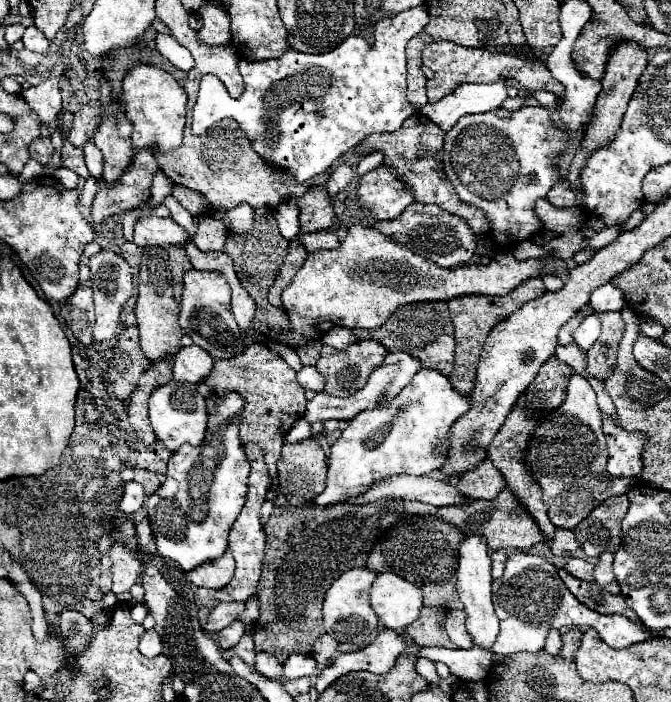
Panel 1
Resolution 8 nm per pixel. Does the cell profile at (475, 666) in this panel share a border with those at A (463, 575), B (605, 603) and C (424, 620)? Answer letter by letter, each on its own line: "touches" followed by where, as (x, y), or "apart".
A: touches (481, 647)
B: apart
C: touches (439, 646)

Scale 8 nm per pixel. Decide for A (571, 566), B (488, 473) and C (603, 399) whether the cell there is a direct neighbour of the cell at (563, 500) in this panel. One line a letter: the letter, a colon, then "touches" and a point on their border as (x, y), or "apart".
A: apart
B: apart
C: touches (594, 393)

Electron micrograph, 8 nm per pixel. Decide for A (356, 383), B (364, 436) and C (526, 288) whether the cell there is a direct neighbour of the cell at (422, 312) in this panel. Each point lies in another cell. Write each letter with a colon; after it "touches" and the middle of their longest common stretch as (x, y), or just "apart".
A: touches (377, 340)
B: touches (437, 369)
C: touches (453, 337)

